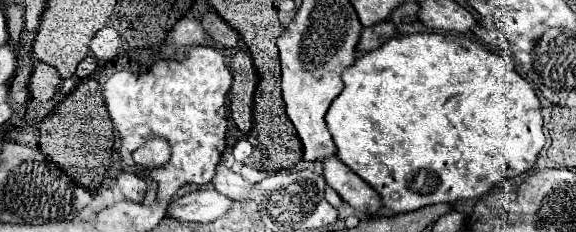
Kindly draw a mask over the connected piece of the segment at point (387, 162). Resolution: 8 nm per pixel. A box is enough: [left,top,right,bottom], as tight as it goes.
[325,33,545,215]

